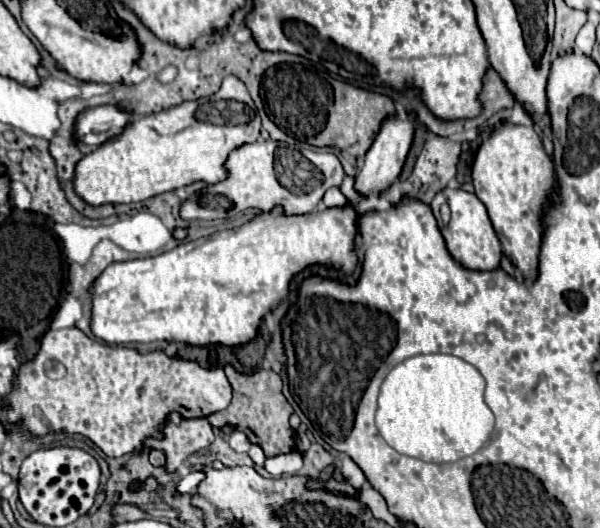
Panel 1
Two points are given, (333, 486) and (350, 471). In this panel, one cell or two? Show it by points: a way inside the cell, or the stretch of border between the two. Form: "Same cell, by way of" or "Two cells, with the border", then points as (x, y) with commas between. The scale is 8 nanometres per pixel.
Two cells, with the border (345, 481), (348, 482), (350, 486), (353, 486), (355, 489), (358, 490)

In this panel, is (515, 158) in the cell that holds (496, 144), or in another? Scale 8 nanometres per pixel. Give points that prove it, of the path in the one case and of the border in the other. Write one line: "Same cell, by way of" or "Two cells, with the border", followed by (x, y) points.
Same cell, by way of (507, 154)

